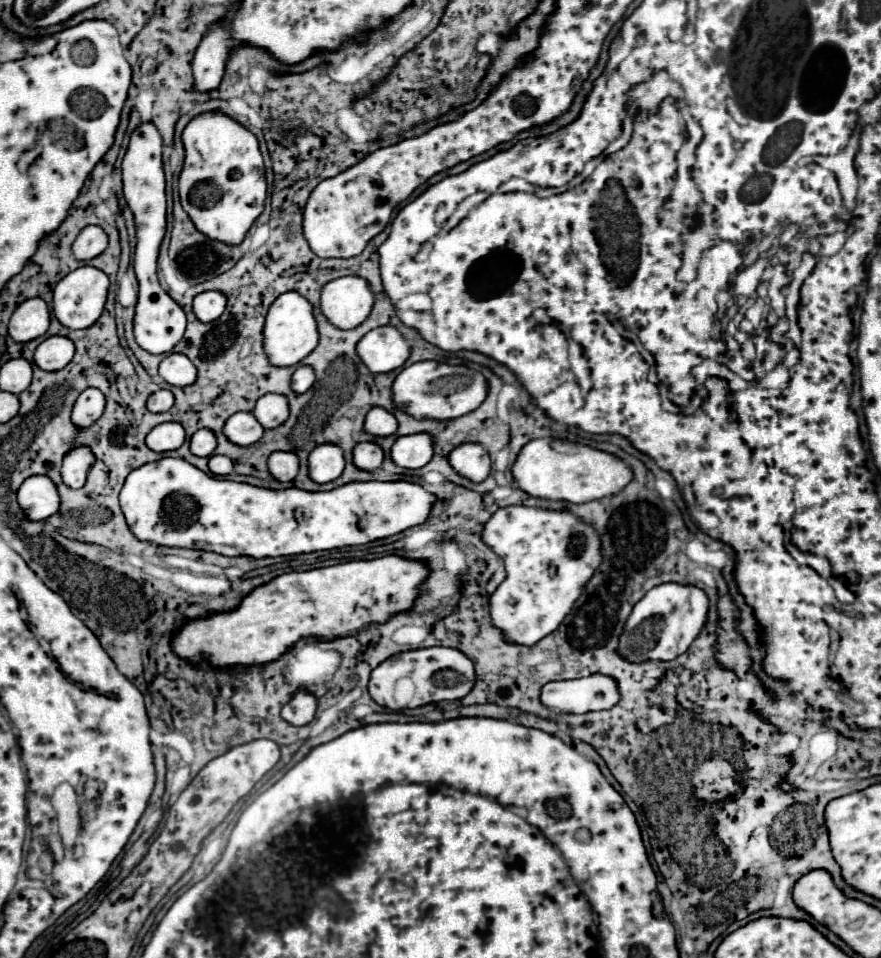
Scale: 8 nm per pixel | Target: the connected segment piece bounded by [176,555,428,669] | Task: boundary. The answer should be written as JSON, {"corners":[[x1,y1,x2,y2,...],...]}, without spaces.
{"corners":[[400,555,284,573,252,589,240,601,240,609,184,625,176,633,176,653,188,657,188,661,204,657,204,661,212,661,220,669,232,669,232,665,262,667,280,657,280,653,288,653,302,637,334,641,336,637,348,637,348,633,360,633,370,623,386,623,396,613,412,609,416,603,416,585,424,577,428,577,428,565,408,561]]}

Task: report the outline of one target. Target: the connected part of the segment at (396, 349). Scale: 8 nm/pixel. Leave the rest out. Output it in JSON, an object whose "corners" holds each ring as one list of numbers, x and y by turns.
{"corners":[[392,325,376,327,366,333,360,339,356,351,372,373,394,371,402,367,410,357,410,345,406,343,404,335]]}

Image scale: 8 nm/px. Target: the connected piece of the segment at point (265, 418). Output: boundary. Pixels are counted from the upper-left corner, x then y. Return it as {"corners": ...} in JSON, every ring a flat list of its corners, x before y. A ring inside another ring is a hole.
{"corners":[[268,393,256,401,252,415,264,429,274,429,288,419,288,397,280,393]]}

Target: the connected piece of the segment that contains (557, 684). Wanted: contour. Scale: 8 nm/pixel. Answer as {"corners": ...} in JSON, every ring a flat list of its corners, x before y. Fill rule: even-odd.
{"corners":[[594,673,582,679,552,681,542,687,540,699,564,713,588,713,612,709,620,701,620,691,612,677]]}

